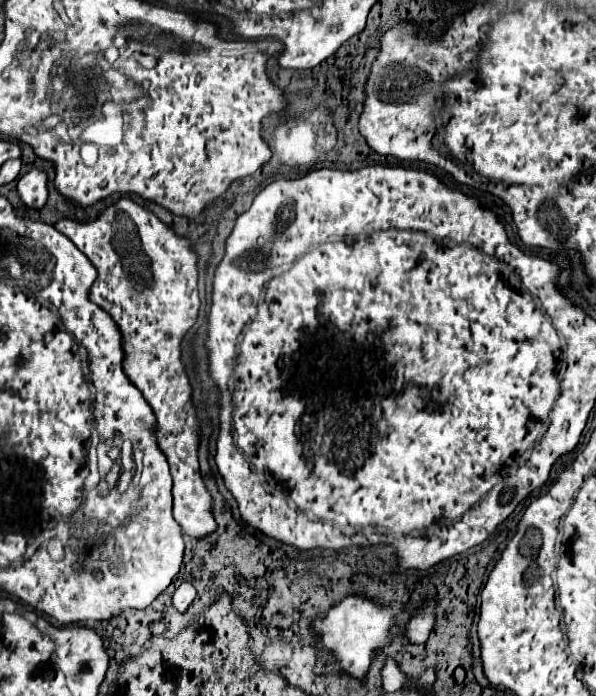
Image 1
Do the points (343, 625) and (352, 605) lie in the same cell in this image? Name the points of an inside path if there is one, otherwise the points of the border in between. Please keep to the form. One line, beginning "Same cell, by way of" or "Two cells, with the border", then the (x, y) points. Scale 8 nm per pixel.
Same cell, by way of (341, 612)

